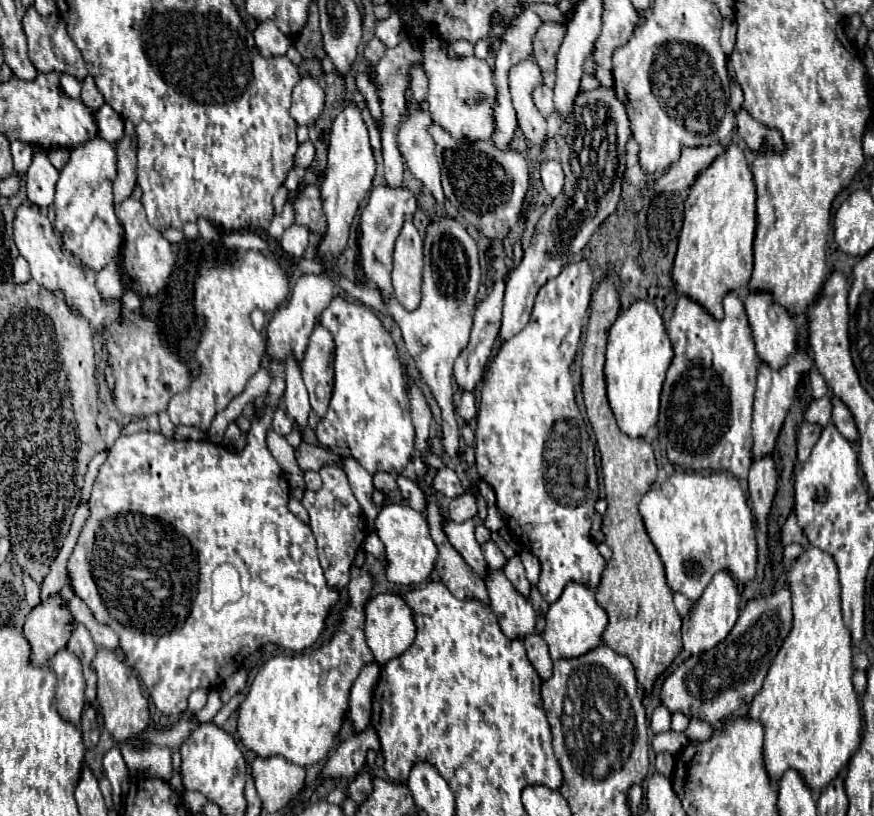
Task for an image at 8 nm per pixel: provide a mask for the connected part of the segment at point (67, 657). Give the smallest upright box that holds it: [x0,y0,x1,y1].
[50,648,84,726]

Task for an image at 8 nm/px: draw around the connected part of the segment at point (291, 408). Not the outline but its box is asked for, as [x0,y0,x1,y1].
[283,356,311,448]

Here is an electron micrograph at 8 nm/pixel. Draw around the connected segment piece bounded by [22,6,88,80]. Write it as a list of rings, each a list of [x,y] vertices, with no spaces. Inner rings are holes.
[[[28,8],[24,18],[22,18],[22,26],[28,38],[28,56],[30,62],[38,68],[38,72],[66,72],[78,80],[84,80],[86,72],[86,64],[80,56],[80,50],[76,48],[74,40],[68,36],[66,32],[66,24],[60,16],[40,16],[36,12],[36,8]]]

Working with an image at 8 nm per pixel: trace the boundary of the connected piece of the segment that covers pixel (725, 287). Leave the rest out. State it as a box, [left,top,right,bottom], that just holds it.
[672,142,756,318]

